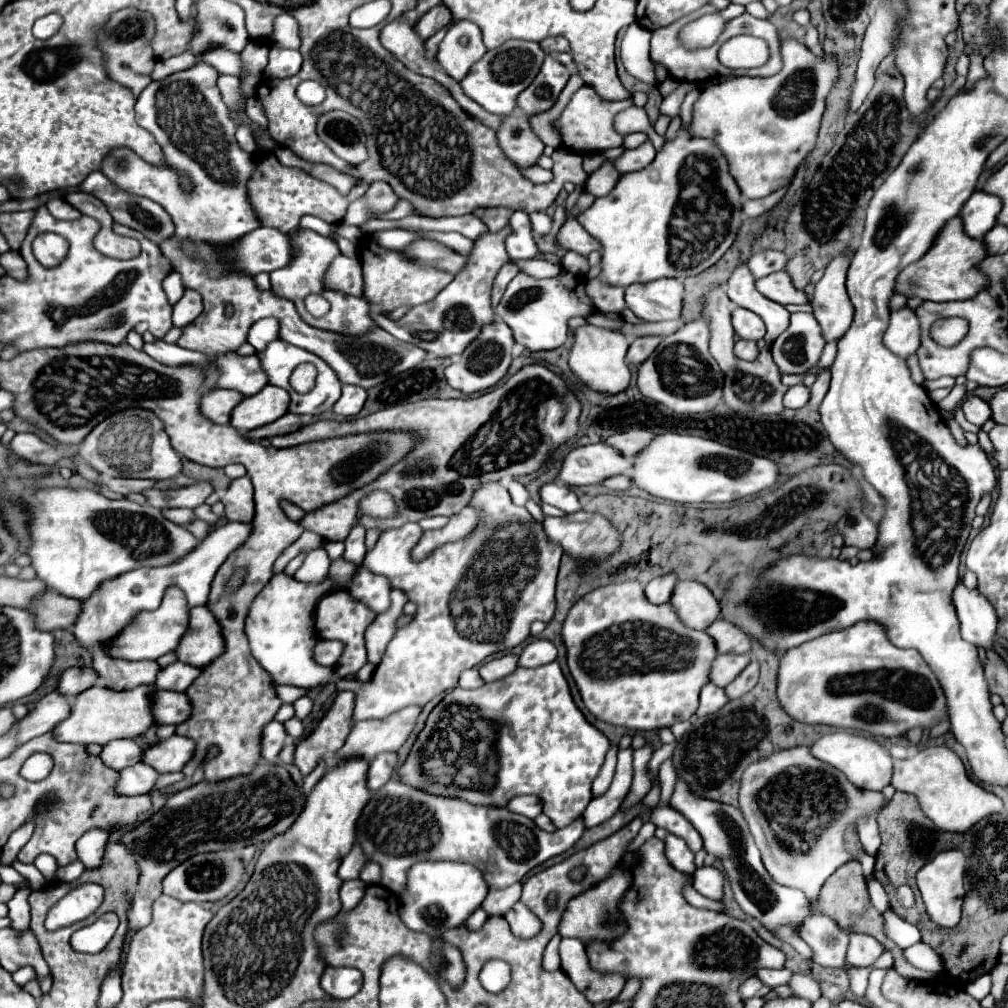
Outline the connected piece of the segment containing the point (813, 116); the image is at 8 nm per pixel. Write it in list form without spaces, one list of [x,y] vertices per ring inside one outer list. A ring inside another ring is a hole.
[[[779,36],[783,44],[783,68],[769,78],[729,78],[701,90],[695,106],[691,132],[701,138],[711,138],[719,144],[729,160],[729,170],[745,198],[765,198],[787,186],[807,154],[815,148],[817,132],[825,112],[825,100],[839,80],[839,60],[835,56],[817,56],[803,42],[791,36]]]

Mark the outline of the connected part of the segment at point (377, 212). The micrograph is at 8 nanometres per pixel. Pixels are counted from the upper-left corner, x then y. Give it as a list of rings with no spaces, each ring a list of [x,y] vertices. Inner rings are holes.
[[[375,182],[367,190],[365,196],[361,196],[359,200],[349,204],[343,224],[363,226],[365,222],[369,222],[373,218],[381,218],[383,214],[393,210],[397,202],[399,202],[399,198],[397,198],[397,194],[393,194],[393,190],[387,182]]]

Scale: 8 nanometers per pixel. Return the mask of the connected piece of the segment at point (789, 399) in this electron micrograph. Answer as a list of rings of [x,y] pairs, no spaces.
[[[803,384],[791,386],[783,398],[785,408],[803,408],[807,402],[809,402],[809,388]]]

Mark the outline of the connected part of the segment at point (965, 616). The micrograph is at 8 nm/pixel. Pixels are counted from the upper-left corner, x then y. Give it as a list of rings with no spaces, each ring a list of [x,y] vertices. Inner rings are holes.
[[[963,582],[955,588],[953,602],[961,622],[961,638],[983,650],[993,650],[997,628],[995,608],[977,590],[967,590]]]

